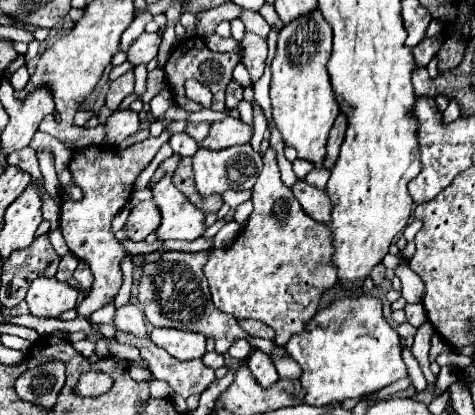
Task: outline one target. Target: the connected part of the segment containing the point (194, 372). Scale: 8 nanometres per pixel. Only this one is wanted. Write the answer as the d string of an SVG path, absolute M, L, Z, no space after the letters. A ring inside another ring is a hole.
M133 340L141 350L141 356L149 362L151 374L159 380L169 382L175 394L189 398L201 394L215 378L215 372L207 368L199 358L197 360L177 360L169 356L163 348L155 346L151 340Z

